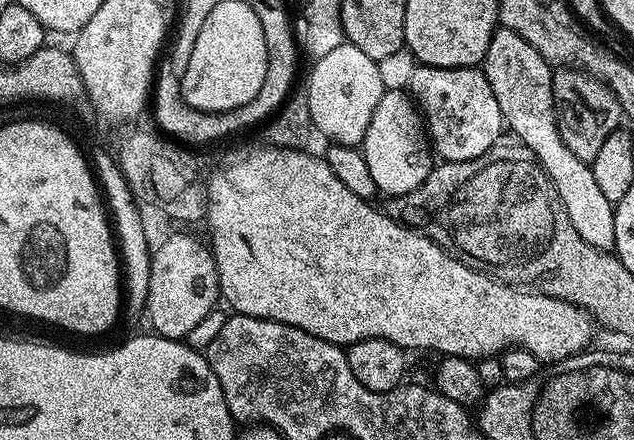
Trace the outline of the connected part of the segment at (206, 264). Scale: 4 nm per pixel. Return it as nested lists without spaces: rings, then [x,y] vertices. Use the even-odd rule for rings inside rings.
[[[173,232],[159,250],[152,253],[144,313],[147,322],[153,325],[150,327],[164,338],[184,340],[191,328],[218,305],[221,285],[217,279],[217,265],[212,249],[202,239],[201,242],[189,234]]]

